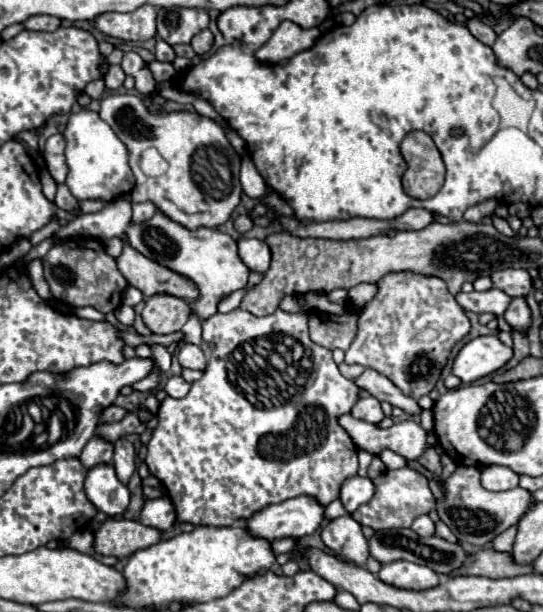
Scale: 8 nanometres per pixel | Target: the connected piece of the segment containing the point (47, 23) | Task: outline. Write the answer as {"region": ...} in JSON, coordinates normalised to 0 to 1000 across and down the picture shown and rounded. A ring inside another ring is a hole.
{"region":[[[57,26],[57,33],[42,36],[46,49],[83,49],[83,52],[98,52],[101,46],[109,46],[109,29],[101,26]]]}

